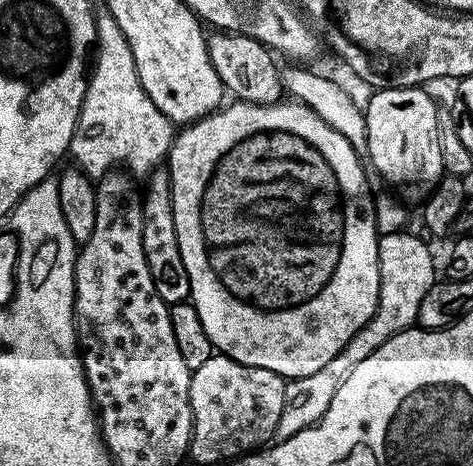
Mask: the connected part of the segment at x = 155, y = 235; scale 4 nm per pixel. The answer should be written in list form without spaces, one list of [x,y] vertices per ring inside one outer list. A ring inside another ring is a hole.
[[[155,169],[146,176],[147,192],[141,195],[143,205],[143,244],[149,261],[149,273],[153,277],[153,285],[157,285],[157,293],[167,302],[185,303],[190,300],[191,286],[189,273],[185,273],[185,261],[181,261],[181,249],[177,245],[177,225],[173,221],[173,205],[171,204],[171,173],[167,169]]]

